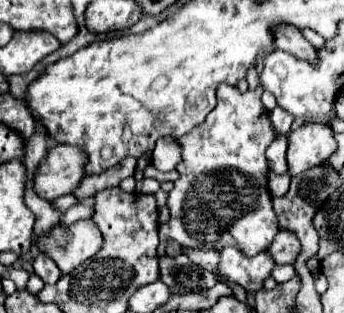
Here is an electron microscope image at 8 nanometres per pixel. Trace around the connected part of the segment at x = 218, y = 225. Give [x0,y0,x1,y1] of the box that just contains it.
[160,84,280,256]

